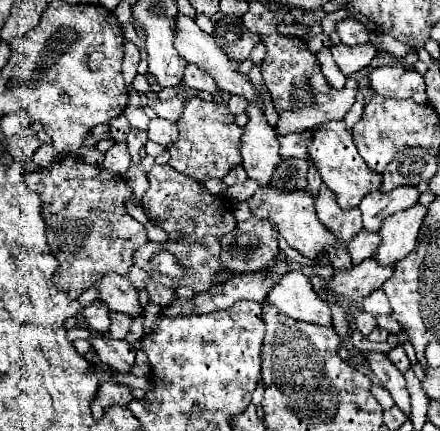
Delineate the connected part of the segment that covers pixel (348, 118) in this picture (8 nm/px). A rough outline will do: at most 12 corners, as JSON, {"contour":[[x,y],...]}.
{"contour":[[358,88],[357,98],[344,121],[352,128],[364,112],[364,96]]}

